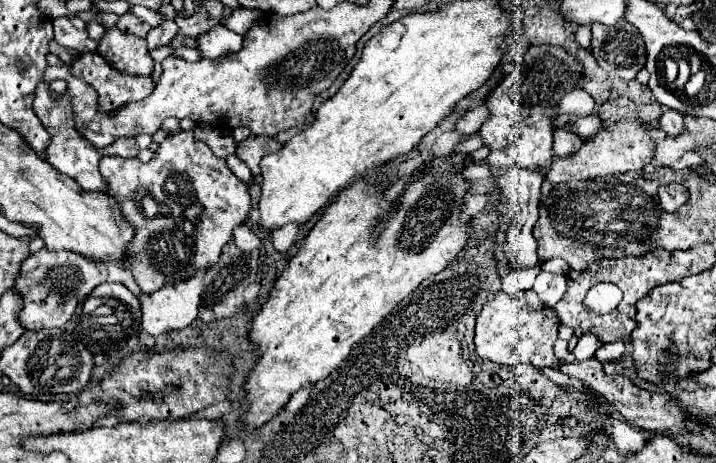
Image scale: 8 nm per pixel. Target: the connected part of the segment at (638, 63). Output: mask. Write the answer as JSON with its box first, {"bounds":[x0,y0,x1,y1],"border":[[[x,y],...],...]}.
{"bounds":[593,20,645,80],"border":[[[621,20],[617,26],[593,24],[593,56],[613,78],[633,80],[645,68],[645,42],[633,24]]]}

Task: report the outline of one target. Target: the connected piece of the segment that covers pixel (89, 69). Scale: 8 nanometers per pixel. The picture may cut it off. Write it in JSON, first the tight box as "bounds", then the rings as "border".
{"bounds":[71,52,155,113],"border":[[[97,52],[79,54],[71,64],[71,74],[91,84],[97,92],[97,108],[100,112],[112,113],[123,104],[146,98],[155,88],[151,76],[123,76]]]}

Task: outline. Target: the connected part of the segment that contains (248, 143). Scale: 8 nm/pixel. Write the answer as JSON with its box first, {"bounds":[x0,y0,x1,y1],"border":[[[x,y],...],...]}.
{"bounds":[235,136,281,182],"border":[[[249,136],[237,144],[235,156],[249,166],[255,182],[259,182],[259,160],[265,154],[271,154],[277,150],[281,150],[281,144],[275,138],[271,138],[271,136]]]}

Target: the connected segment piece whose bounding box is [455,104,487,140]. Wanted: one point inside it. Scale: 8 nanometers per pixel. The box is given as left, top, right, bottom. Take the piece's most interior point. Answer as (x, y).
(471, 122)

